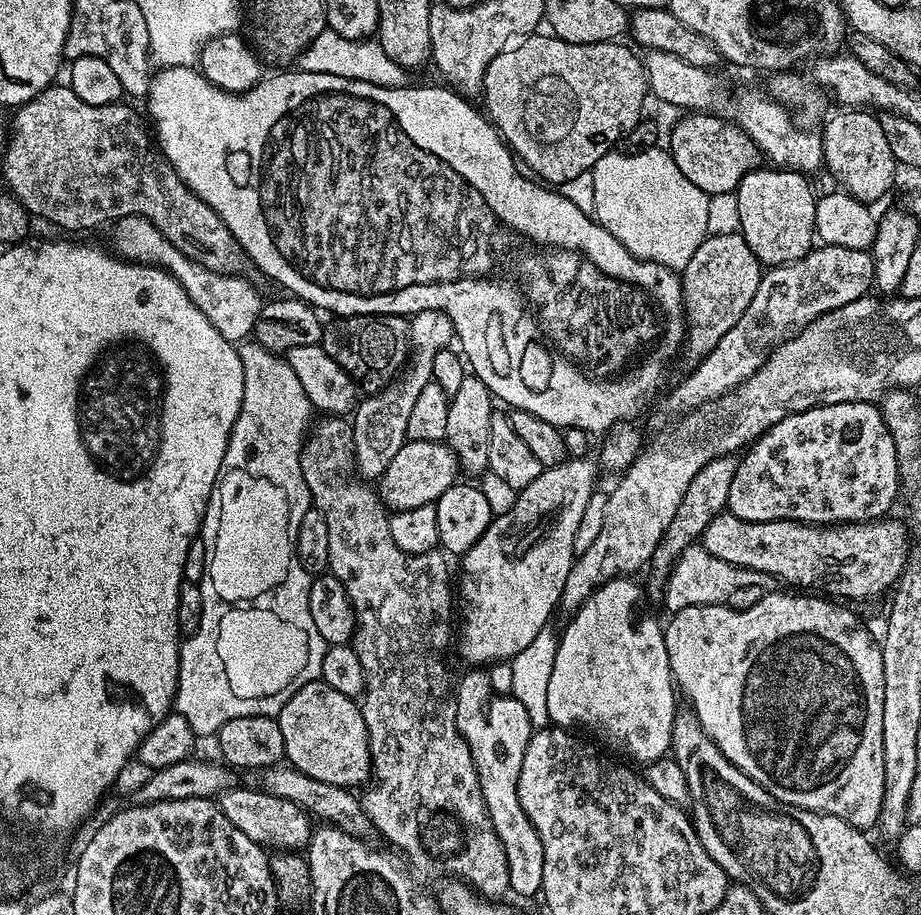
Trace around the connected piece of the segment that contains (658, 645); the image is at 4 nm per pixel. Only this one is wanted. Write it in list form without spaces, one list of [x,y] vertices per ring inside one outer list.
[[[617,578],[606,581],[602,588],[597,588],[596,591],[590,594],[590,598],[586,598],[584,605],[576,609],[574,615],[569,619],[573,620],[565,626],[564,633],[562,631],[559,633],[553,670],[551,671],[550,682],[547,683],[546,710],[548,711],[547,719],[553,725],[569,730],[593,728],[594,731],[601,732],[610,743],[617,744],[626,755],[641,760],[641,765],[647,766],[652,761],[665,759],[669,755],[672,746],[672,727],[676,721],[678,711],[678,705],[676,705],[678,689],[672,679],[670,658],[666,654],[666,642],[664,641],[664,630],[661,621],[656,621],[648,613],[647,602],[649,603],[649,601],[646,599],[645,589],[641,585],[639,588],[634,581],[635,579],[632,578]]]

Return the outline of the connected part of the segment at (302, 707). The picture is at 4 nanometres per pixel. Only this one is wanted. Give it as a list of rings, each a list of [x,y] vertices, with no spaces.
[[[315,680],[292,695],[290,702],[282,706],[278,719],[284,760],[291,767],[310,778],[318,778],[318,782],[330,782],[339,788],[356,790],[369,783],[372,755],[360,705],[353,697],[338,694],[334,686]]]

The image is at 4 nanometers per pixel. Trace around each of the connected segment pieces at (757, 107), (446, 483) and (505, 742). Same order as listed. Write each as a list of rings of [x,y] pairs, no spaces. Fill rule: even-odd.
[[[647,50],[642,59],[649,93],[653,97],[656,95],[662,103],[669,104],[672,108],[684,108],[680,110],[687,110],[689,113],[706,112],[732,121],[760,147],[761,153],[767,159],[768,156],[772,159],[769,161],[773,165],[781,169],[813,174],[812,172],[825,167],[823,139],[804,128],[799,128],[804,126],[797,123],[793,113],[763,91],[744,92],[733,100],[727,100],[715,71],[690,66],[690,62],[682,62],[678,54],[666,54],[662,50]]]
[[[407,439],[390,461],[390,466],[378,479],[378,499],[385,509],[392,512],[414,510],[418,506],[435,505],[436,499],[457,483],[456,468],[458,461],[447,443],[418,442]]]
[[[468,670],[464,677],[459,677],[455,689],[456,717],[458,730],[464,735],[466,746],[470,746],[470,754],[474,758],[474,766],[478,770],[478,778],[482,786],[482,794],[486,802],[486,810],[494,822],[494,830],[502,842],[502,850],[506,850],[506,862],[510,870],[510,889],[520,896],[537,895],[542,886],[542,838],[538,838],[538,830],[526,818],[526,810],[518,802],[518,774],[522,774],[522,758],[526,754],[526,746],[534,731],[534,723],[527,716],[527,711],[511,694],[496,692],[490,686],[487,671]]]

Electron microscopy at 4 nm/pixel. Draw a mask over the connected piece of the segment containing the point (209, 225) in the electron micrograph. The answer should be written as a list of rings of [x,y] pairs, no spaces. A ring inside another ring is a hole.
[[[71,86],[60,87],[47,88],[46,91],[38,94],[30,102],[26,102],[15,109],[16,132],[14,128],[14,131],[9,135],[6,147],[3,149],[3,152],[5,151],[4,180],[8,183],[8,186],[6,186],[7,191],[27,210],[28,215],[37,221],[38,219],[49,220],[50,223],[57,224],[58,227],[65,228],[68,232],[80,232],[83,228],[96,228],[99,224],[106,223],[105,225],[107,225],[109,222],[115,222],[127,216],[141,216],[154,226],[158,226],[158,230],[162,230],[162,234],[166,234],[167,240],[174,242],[174,246],[178,246],[178,250],[182,250],[182,254],[186,254],[186,258],[190,258],[218,274],[226,274],[227,276],[241,275],[245,271],[243,269],[244,264],[246,265],[246,257],[242,246],[234,238],[234,234],[230,234],[226,222],[222,222],[222,218],[218,218],[218,214],[214,210],[210,210],[210,206],[206,202],[202,202],[202,198],[198,198],[198,194],[191,192],[186,186],[186,182],[182,182],[182,178],[178,178],[174,166],[170,166],[170,162],[164,157],[164,153],[154,143],[153,137],[150,135],[149,125],[145,123],[142,116],[142,121],[140,121],[139,114],[134,109],[127,108],[124,102],[107,104],[106,106],[90,106],[90,102],[82,102],[82,98],[78,98],[78,94],[74,94]]]

